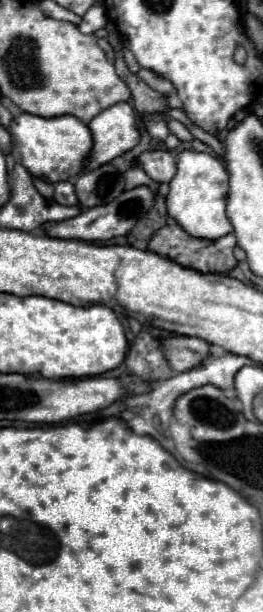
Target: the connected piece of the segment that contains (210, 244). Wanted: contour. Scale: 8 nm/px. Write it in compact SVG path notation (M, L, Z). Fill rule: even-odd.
M173 224L173 226L165 226L161 228L149 242L149 250L161 254L161 256L167 256L171 258L173 262L185 266L185 268L193 268L197 272L227 272L231 270L237 260L233 256L233 248L237 246L237 240L235 240L235 234L227 234L219 240L203 240L203 238L195 238L191 234L187 234L181 226Z

